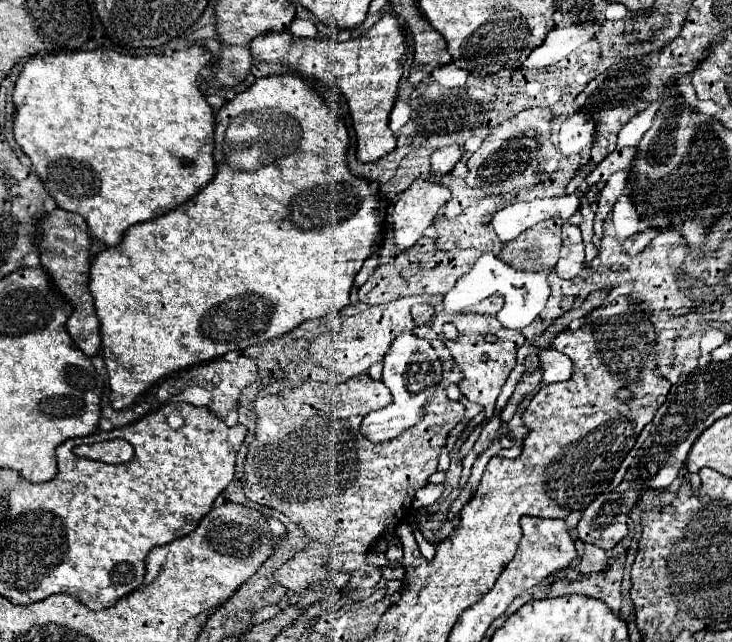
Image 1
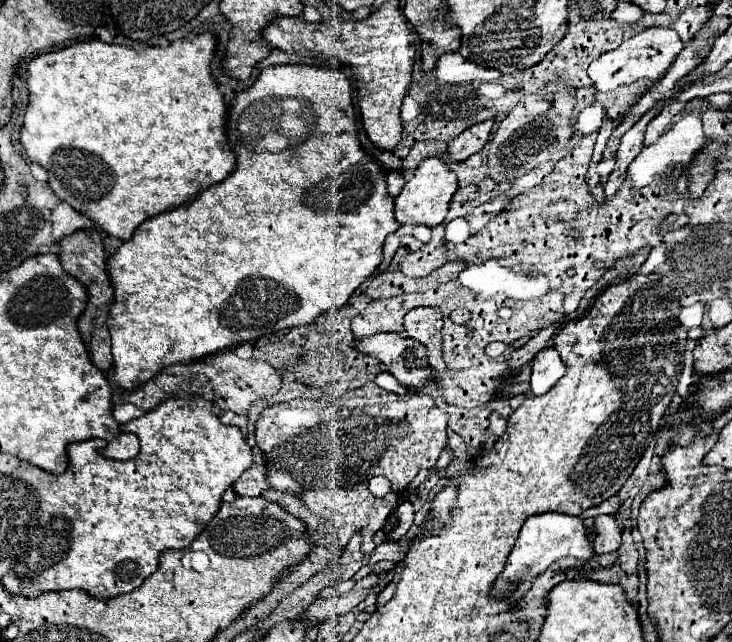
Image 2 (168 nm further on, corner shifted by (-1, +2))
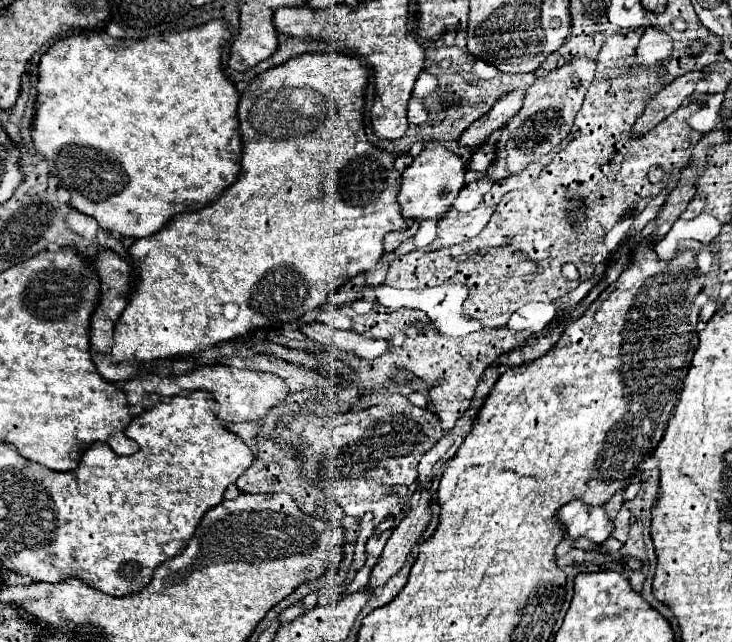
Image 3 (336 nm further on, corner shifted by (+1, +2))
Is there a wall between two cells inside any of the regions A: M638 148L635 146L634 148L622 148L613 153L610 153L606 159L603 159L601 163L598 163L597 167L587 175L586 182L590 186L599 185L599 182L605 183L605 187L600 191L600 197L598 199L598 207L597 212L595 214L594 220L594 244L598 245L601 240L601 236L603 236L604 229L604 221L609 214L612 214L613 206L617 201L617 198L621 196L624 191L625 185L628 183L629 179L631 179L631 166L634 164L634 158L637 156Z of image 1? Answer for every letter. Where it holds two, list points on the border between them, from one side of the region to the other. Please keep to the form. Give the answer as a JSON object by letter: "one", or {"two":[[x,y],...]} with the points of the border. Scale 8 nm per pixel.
{"A":{"two":[[630,168],[627,167],[613,172],[606,179],[605,183]]}}

